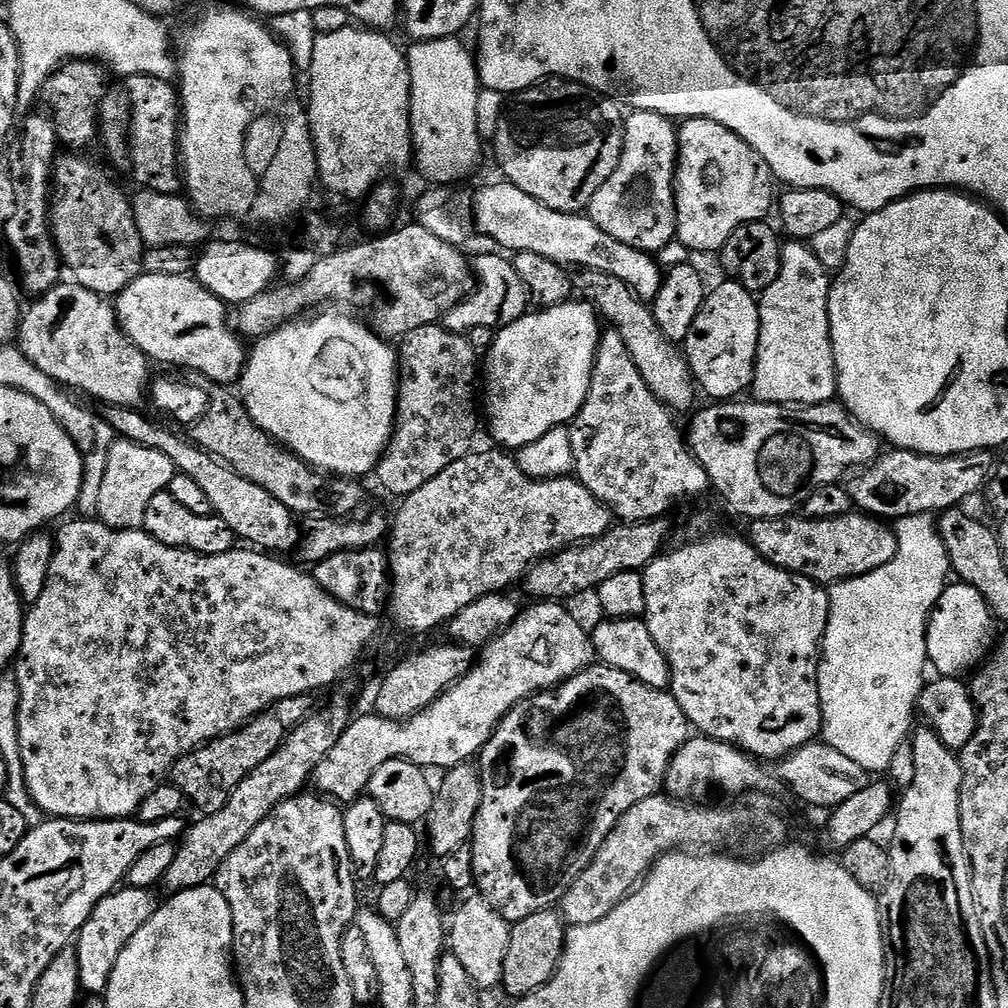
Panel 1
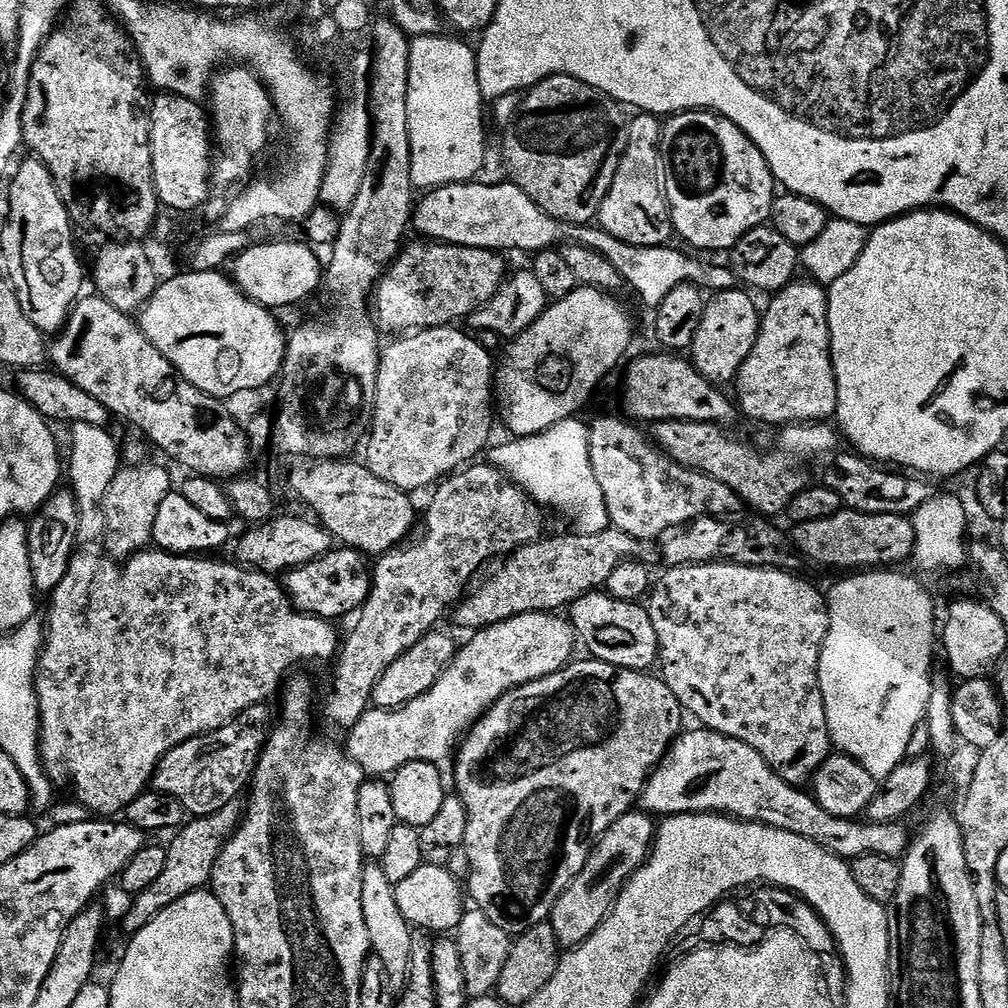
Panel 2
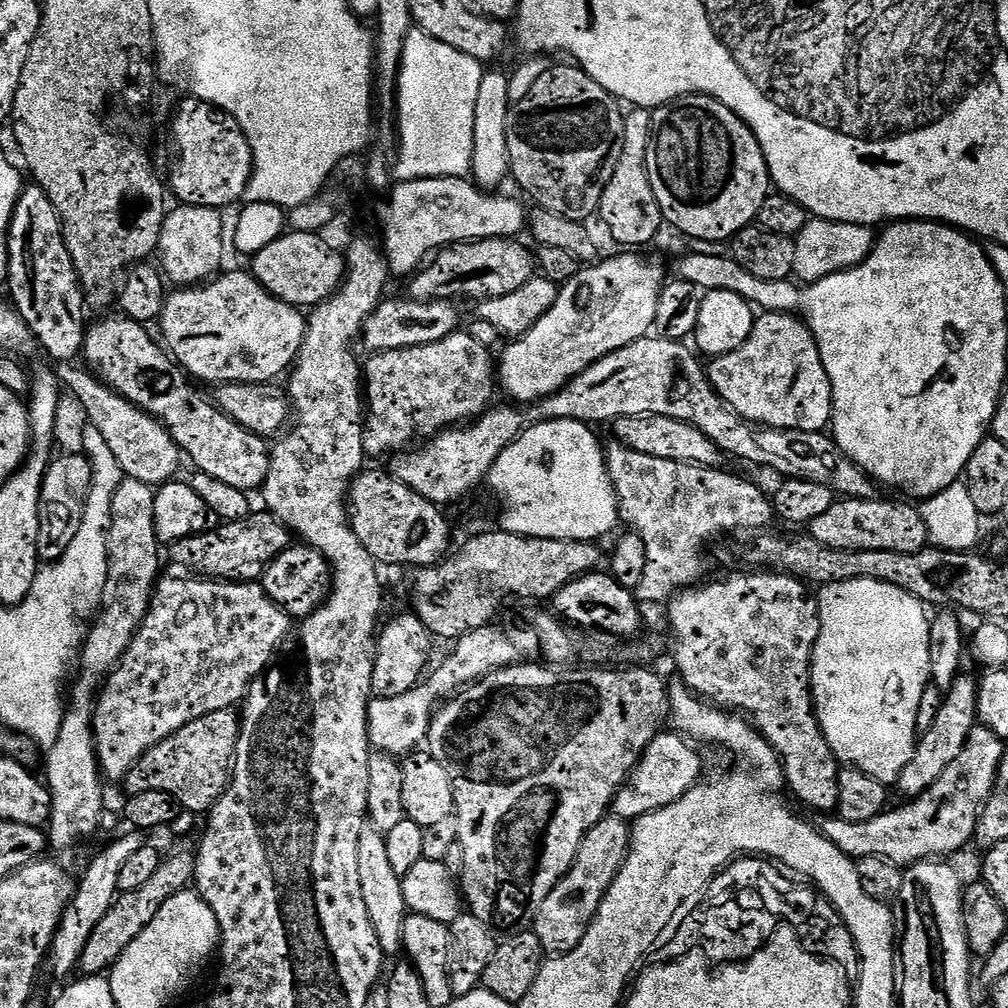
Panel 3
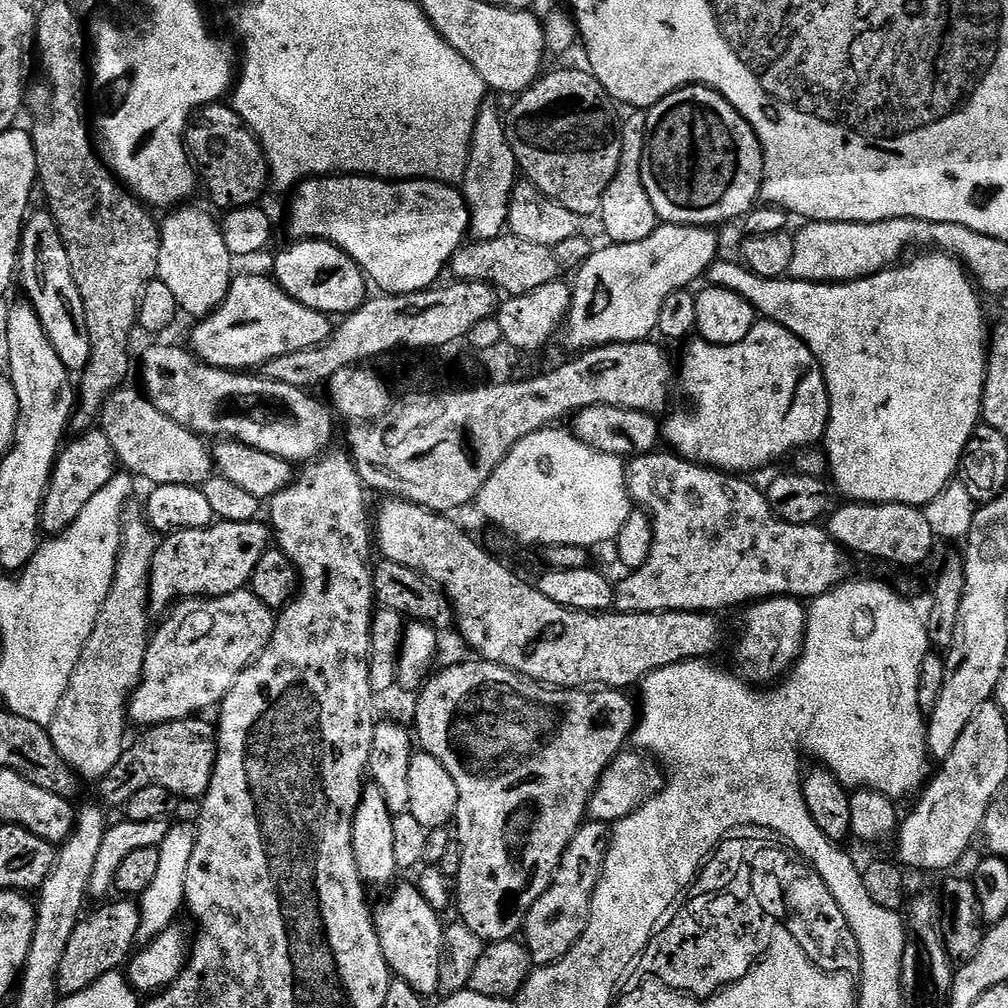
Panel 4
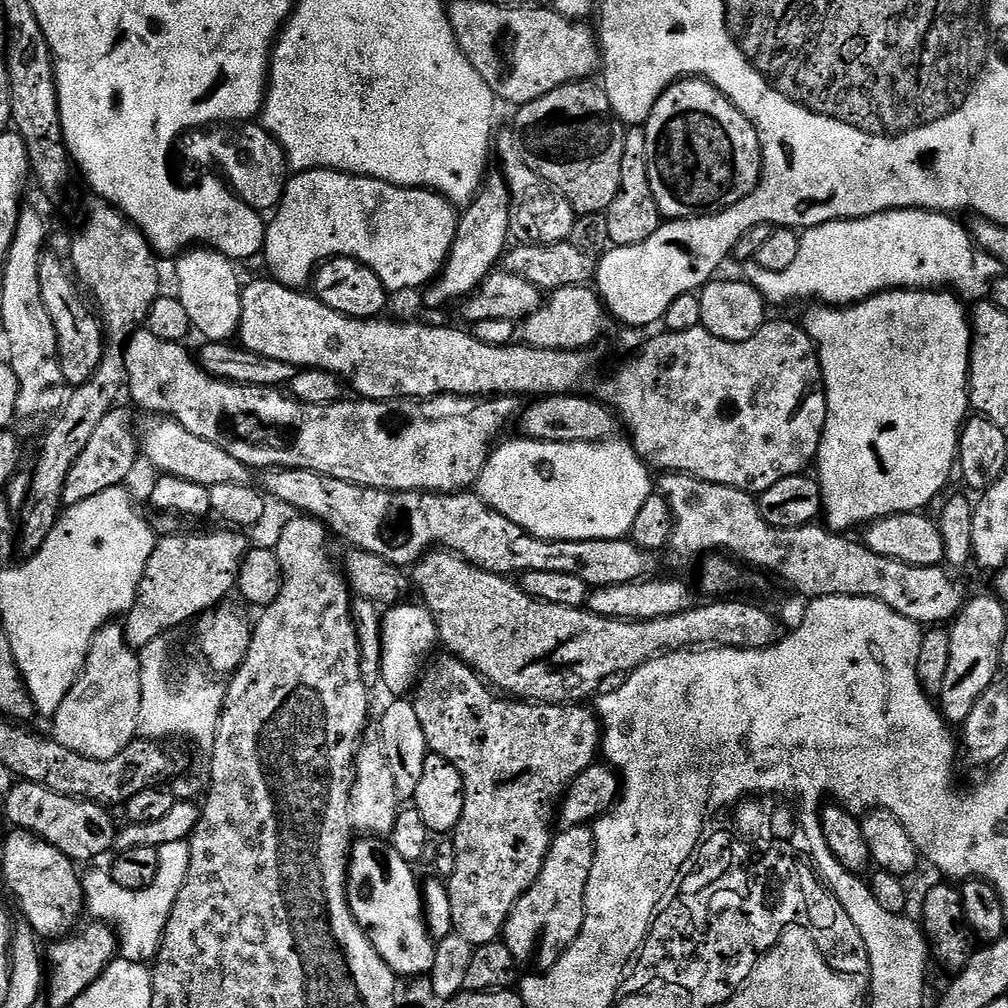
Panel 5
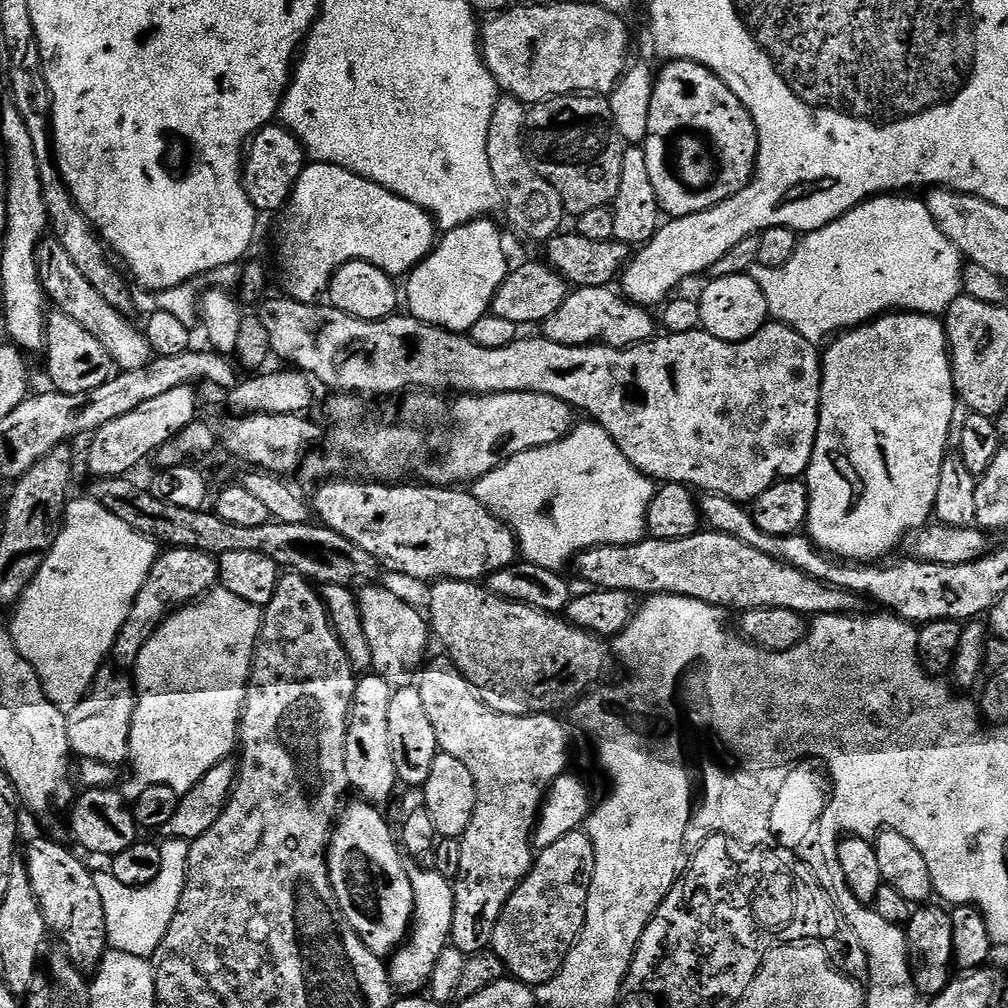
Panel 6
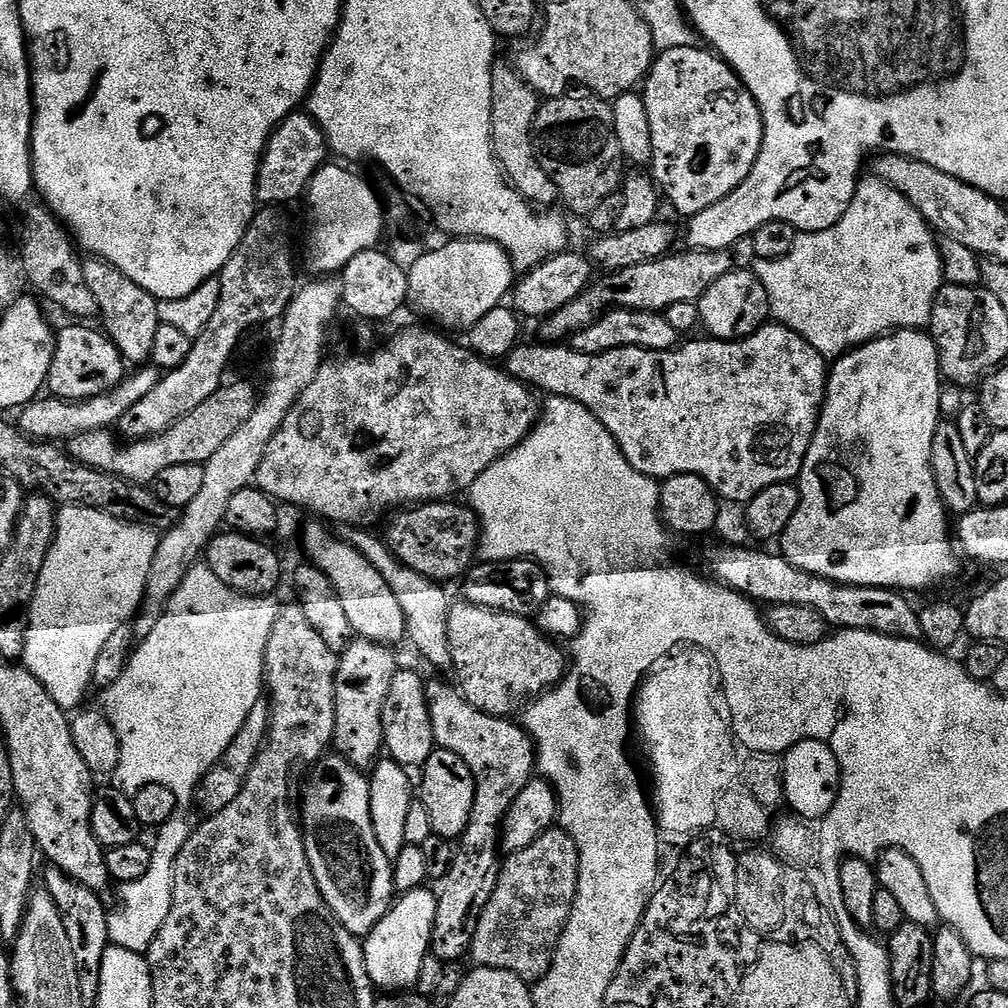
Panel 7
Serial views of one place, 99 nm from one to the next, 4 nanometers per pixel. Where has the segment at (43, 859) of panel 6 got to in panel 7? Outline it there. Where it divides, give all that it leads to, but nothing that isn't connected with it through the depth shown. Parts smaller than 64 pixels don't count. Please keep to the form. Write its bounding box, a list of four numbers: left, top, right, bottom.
[42,866,110,1005]

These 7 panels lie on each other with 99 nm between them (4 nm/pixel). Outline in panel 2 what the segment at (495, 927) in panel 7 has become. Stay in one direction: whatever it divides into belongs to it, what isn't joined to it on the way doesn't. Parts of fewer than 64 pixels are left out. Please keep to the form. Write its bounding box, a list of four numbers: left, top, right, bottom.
[550,810,654,950]

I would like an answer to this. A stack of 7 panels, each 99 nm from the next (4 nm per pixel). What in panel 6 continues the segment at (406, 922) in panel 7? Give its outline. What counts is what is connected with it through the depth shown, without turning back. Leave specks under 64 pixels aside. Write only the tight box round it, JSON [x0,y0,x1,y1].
[387,866,454,995]

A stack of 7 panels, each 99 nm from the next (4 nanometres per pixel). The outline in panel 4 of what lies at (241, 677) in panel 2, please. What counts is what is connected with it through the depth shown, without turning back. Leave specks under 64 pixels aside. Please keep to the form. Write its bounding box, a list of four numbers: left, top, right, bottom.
[128,590,276,725]

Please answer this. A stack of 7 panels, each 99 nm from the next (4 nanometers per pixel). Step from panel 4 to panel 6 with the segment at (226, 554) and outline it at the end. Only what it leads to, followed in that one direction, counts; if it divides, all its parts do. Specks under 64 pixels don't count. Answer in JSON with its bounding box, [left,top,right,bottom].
[110,548,220,669]

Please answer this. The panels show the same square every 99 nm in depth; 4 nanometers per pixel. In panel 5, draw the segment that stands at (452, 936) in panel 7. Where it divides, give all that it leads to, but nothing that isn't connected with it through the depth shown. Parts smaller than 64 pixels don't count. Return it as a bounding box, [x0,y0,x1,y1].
[414,654,602,946]

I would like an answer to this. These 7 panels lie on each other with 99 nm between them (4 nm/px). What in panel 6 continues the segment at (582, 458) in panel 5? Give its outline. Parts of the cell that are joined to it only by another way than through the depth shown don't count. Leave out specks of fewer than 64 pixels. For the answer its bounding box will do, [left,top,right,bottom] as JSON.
[474,422,654,573]

